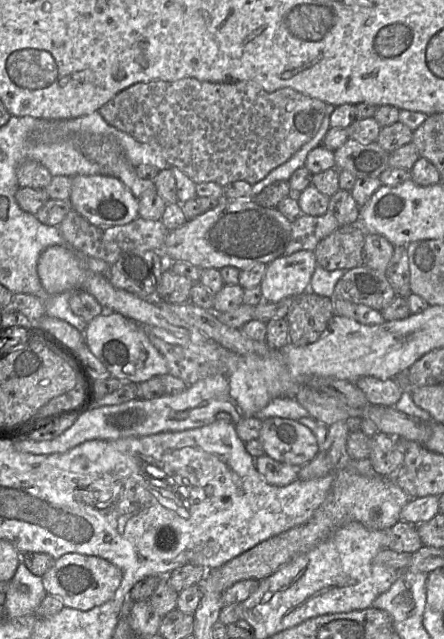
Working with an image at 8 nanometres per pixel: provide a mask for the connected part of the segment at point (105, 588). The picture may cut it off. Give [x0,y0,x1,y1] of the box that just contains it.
[41,553,122,611]

